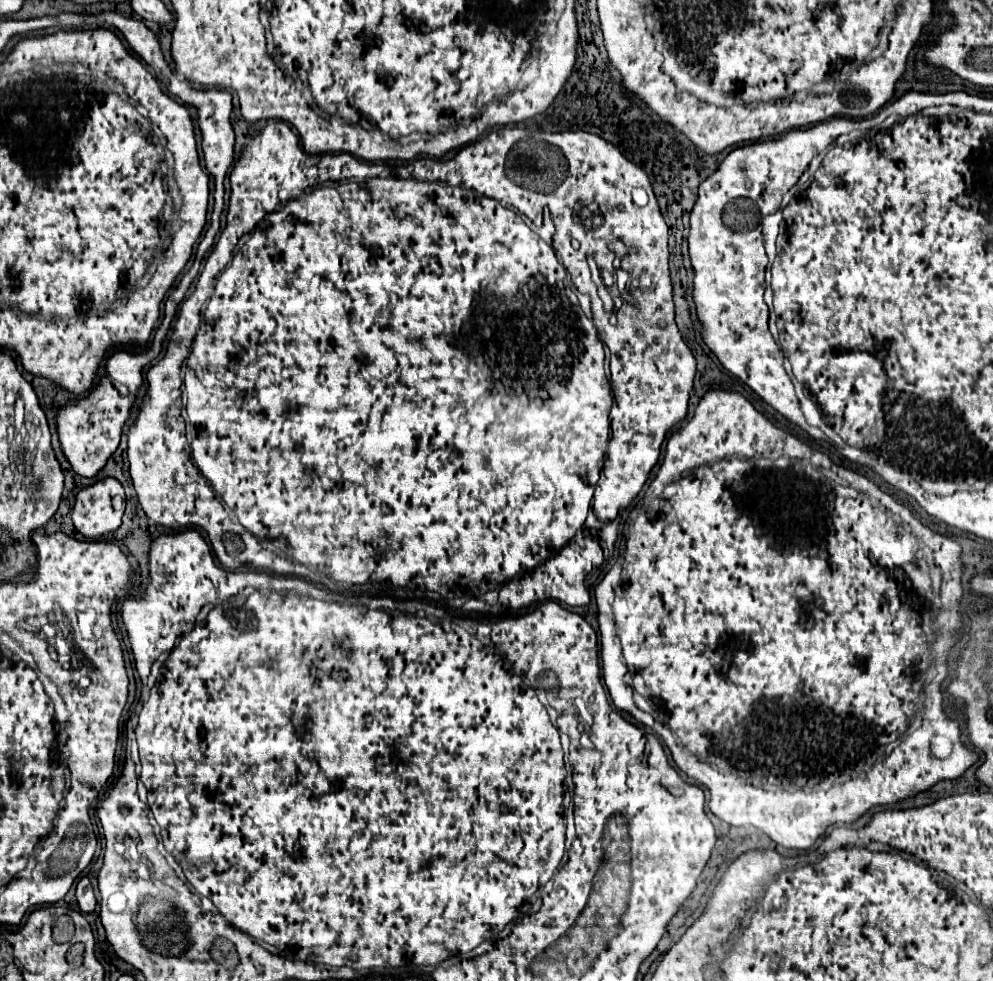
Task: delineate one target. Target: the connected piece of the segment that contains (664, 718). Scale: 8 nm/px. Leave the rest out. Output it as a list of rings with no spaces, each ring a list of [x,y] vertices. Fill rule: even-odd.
[[[712,390],[708,392],[696,406],[694,410],[694,416],[676,432],[668,438],[668,444],[666,444],[666,452],[664,452],[664,460],[662,460],[662,466],[656,474],[656,478],[652,480],[652,484],[648,486],[646,490],[646,496],[642,500],[642,512],[638,514],[638,518],[634,520],[634,526],[630,530],[630,536],[628,536],[628,542],[626,542],[626,552],[624,552],[624,558],[626,558],[626,564],[624,564],[624,570],[622,570],[622,582],[620,586],[616,588],[616,594],[614,594],[614,586],[616,586],[616,580],[620,578],[612,578],[612,572],[596,586],[596,602],[598,602],[598,624],[600,624],[600,642],[602,642],[602,652],[604,650],[620,650],[622,656],[624,656],[624,662],[626,662],[626,668],[630,670],[632,678],[628,676],[628,680],[634,680],[634,690],[644,696],[648,702],[652,702],[652,714],[645,712],[639,708],[636,708],[635,722],[644,724],[647,728],[652,728],[658,736],[662,736],[664,744],[668,746],[670,754],[672,754],[672,760],[676,762],[676,766],[688,776],[688,778],[694,778],[698,784],[704,784],[710,792],[710,802],[708,802],[708,808],[712,810],[712,814],[716,814],[720,820],[732,824],[732,826],[754,826],[758,830],[762,830],[764,834],[768,834],[776,844],[784,846],[784,848],[796,848],[796,850],[808,850],[824,832],[830,824],[836,824],[836,822],[854,822],[862,812],[866,812],[868,808],[872,806],[886,806],[886,804],[894,804],[894,802],[900,802],[916,792],[922,792],[922,790],[928,790],[932,784],[940,782],[940,780],[952,780],[952,778],[958,778],[964,774],[964,770],[968,766],[972,766],[976,762],[976,754],[966,748],[962,744],[960,724],[957,719],[948,720],[946,718],[944,699],[944,692],[942,693],[942,683],[948,677],[948,668],[946,665],[936,665],[937,669],[940,669],[940,673],[933,679],[930,684],[926,684],[923,687],[922,695],[927,698],[922,709],[919,711],[916,722],[912,720],[914,716],[914,702],[916,702],[916,696],[918,696],[918,690],[922,686],[922,680],[916,678],[916,672],[918,670],[924,670],[928,668],[928,656],[930,656],[930,640],[934,640],[932,636],[932,624],[934,624],[934,618],[936,618],[936,612],[938,608],[944,608],[938,612],[938,638],[932,646],[934,654],[936,656],[942,656],[952,644],[958,643],[966,632],[966,625],[963,621],[960,611],[962,610],[961,601],[964,597],[964,591],[962,587],[962,562],[960,562],[960,546],[948,538],[940,538],[938,534],[934,534],[932,530],[924,528],[918,520],[914,520],[910,516],[910,510],[904,508],[902,504],[898,504],[892,496],[884,494],[876,484],[872,484],[868,478],[848,470],[848,468],[842,468],[842,466],[836,466],[826,454],[818,452],[818,450],[812,450],[808,444],[800,442],[796,436],[792,436],[790,432],[774,426],[764,414],[760,414],[742,394],[738,392],[726,392],[726,390]],[[930,564],[938,570],[938,576],[940,576],[940,582],[938,586],[934,584],[932,586],[932,578],[930,578]],[[934,736],[950,736],[954,748],[952,748],[952,754],[948,758],[934,758],[932,752],[930,752],[930,740]]]

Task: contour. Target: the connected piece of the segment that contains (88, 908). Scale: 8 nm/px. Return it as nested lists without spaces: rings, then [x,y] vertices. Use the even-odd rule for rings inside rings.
[[[82,876],[78,886],[76,886],[76,898],[80,904],[82,912],[94,912],[96,908],[96,896],[94,896],[94,888],[88,876]]]

